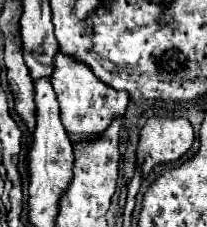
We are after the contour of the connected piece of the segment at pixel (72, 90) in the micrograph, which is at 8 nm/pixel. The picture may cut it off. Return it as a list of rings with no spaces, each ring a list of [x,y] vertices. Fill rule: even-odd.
[[[63,53],[55,55],[55,75],[51,77],[51,85],[57,93],[61,123],[71,143],[83,143],[99,137],[113,119],[123,117],[129,103],[129,95],[123,95],[123,91],[115,91],[105,83],[99,83],[95,75],[91,75],[91,69],[87,65],[69,59]]]

